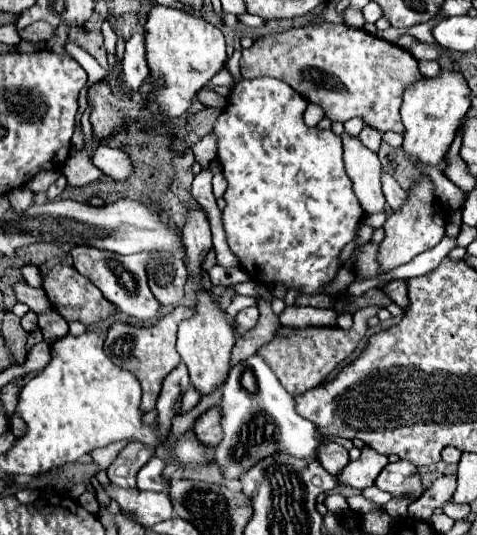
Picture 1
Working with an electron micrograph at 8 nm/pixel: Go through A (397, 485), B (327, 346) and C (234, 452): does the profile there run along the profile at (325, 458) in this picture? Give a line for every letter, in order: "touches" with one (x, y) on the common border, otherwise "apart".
A: apart
B: apart
C: touches (318, 447)

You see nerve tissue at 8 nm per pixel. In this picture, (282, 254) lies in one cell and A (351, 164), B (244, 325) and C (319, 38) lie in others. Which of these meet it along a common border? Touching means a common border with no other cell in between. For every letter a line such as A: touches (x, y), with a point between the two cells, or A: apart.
A: touches (350, 179)
B: apart
C: touches (280, 80)

